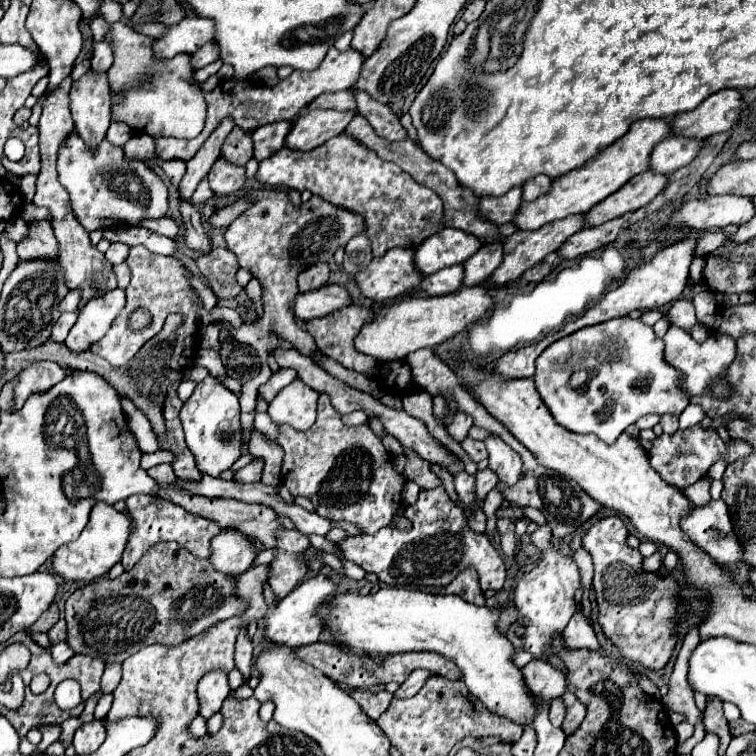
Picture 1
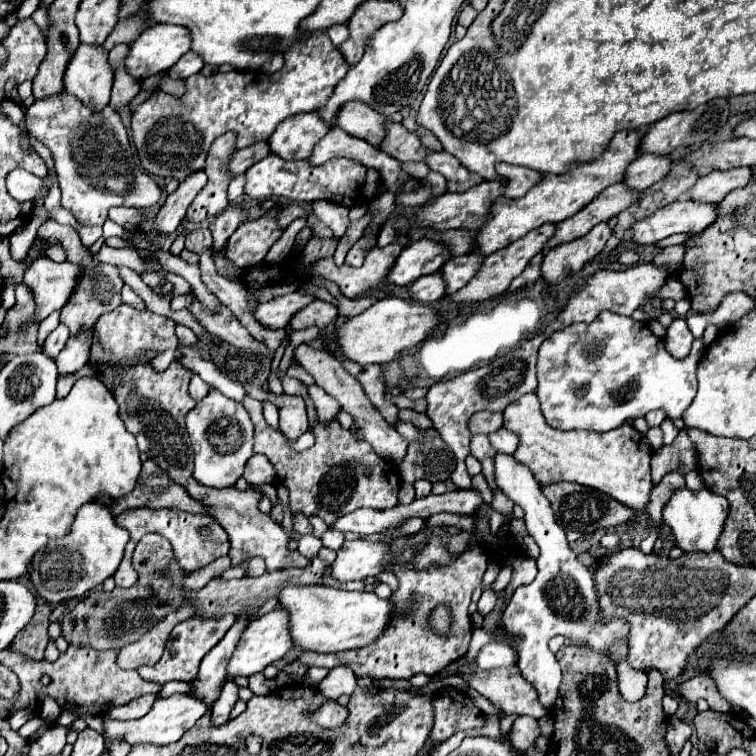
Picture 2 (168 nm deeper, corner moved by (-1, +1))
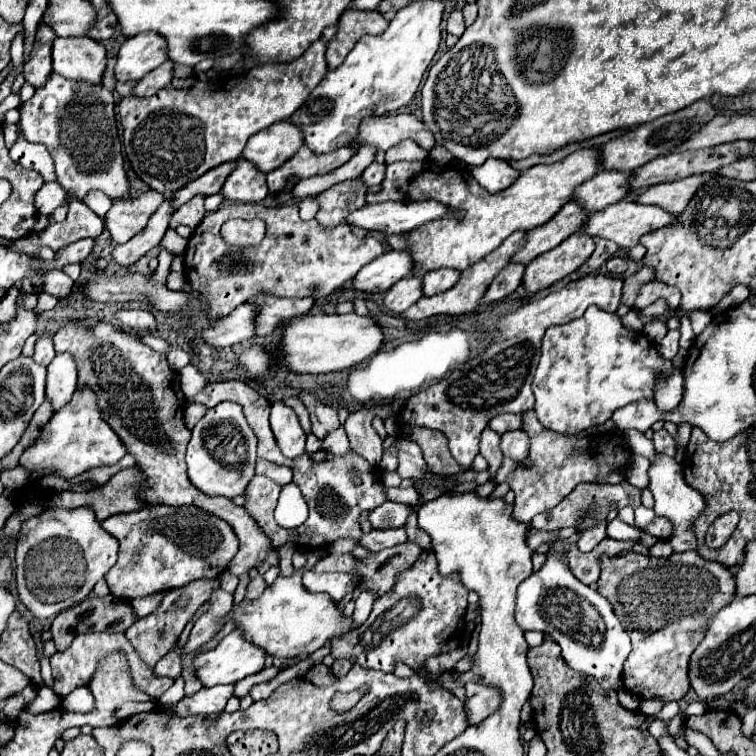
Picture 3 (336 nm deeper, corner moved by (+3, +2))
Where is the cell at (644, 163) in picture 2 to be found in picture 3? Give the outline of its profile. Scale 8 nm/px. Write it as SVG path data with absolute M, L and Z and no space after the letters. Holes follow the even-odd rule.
M602 170L592 180L586 180L586 184L576 188L574 200L578 200L590 212L604 210L606 206L626 198L630 192L630 176L632 172Z

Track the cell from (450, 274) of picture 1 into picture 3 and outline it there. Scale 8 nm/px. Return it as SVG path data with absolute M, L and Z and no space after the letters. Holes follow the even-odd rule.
M406 276L396 282L384 296L384 304L392 312L404 312L412 304L422 298L422 278L420 276Z

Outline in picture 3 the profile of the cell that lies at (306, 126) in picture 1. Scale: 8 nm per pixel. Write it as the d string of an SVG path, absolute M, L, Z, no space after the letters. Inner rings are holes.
M282 120L254 134L242 156L254 162L262 172L270 172L290 160L290 156L294 156L300 146L302 128L296 128L296 124L290 124L290 120Z

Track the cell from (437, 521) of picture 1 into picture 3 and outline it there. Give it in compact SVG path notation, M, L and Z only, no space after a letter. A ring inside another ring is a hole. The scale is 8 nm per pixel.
M304 572L302 584L310 592L326 592L332 596L332 600L340 602L344 594L352 592L358 584L358 574L352 572L334 572L334 574L314 574Z

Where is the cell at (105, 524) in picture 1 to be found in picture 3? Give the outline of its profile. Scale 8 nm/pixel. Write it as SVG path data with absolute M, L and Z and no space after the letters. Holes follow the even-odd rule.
M88 508L46 510L40 516L34 516L22 524L22 536L16 544L18 596L36 618L52 618L64 612L66 608L82 602L92 592L94 584L100 578L104 578L104 574L116 564L116 558L118 558L118 540L114 540L114 536L110 536L100 526L94 512L90 512Z

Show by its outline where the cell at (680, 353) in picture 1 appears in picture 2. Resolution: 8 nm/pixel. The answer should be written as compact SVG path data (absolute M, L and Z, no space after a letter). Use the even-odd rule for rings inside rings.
M678 317L668 327L668 333L664 337L664 347L672 357L682 359L682 357L686 357L690 353L692 341L694 341L694 337L692 337L686 321L682 317Z

